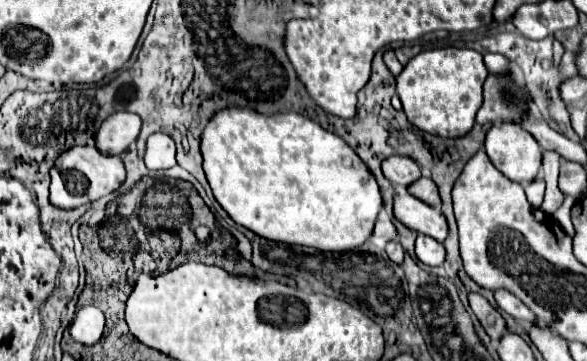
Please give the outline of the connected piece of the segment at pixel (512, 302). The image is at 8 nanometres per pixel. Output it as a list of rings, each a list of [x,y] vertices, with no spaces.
[[[503,290],[495,292],[495,300],[497,300],[497,304],[499,304],[501,310],[505,310],[505,312],[511,314],[513,318],[525,322],[527,326],[529,326],[529,324],[531,324],[531,326],[533,326],[533,324],[539,324],[537,316],[535,316],[519,298],[509,296],[509,292],[503,292]]]

